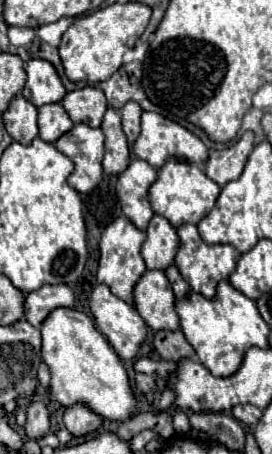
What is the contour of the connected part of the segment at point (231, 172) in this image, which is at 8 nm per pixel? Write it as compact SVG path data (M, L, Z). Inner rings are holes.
M245 131L243 137L233 147L227 147L223 151L211 151L209 161L205 163L207 177L213 179L219 187L239 179L247 163L247 155L251 151L253 151L253 131Z

